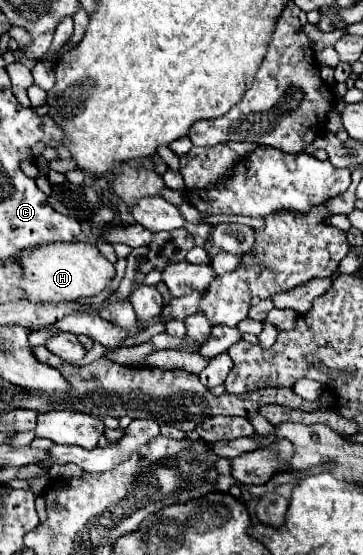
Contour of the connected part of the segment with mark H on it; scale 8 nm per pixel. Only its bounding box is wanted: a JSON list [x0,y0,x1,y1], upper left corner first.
[20,242,114,302]

